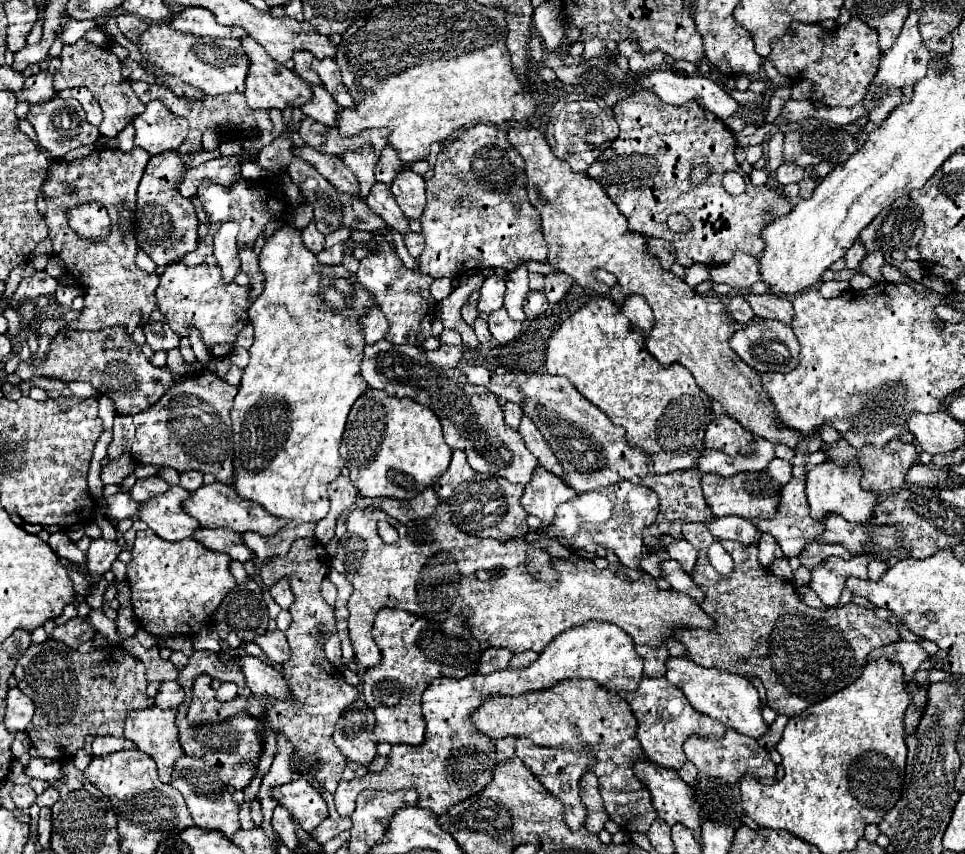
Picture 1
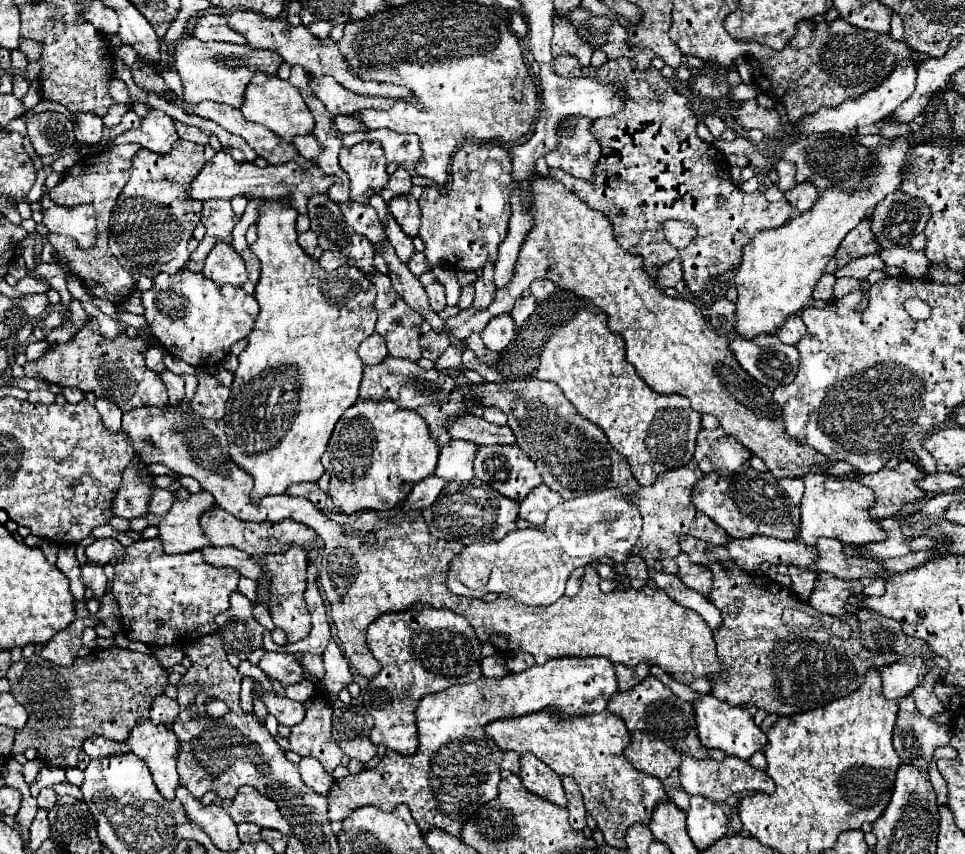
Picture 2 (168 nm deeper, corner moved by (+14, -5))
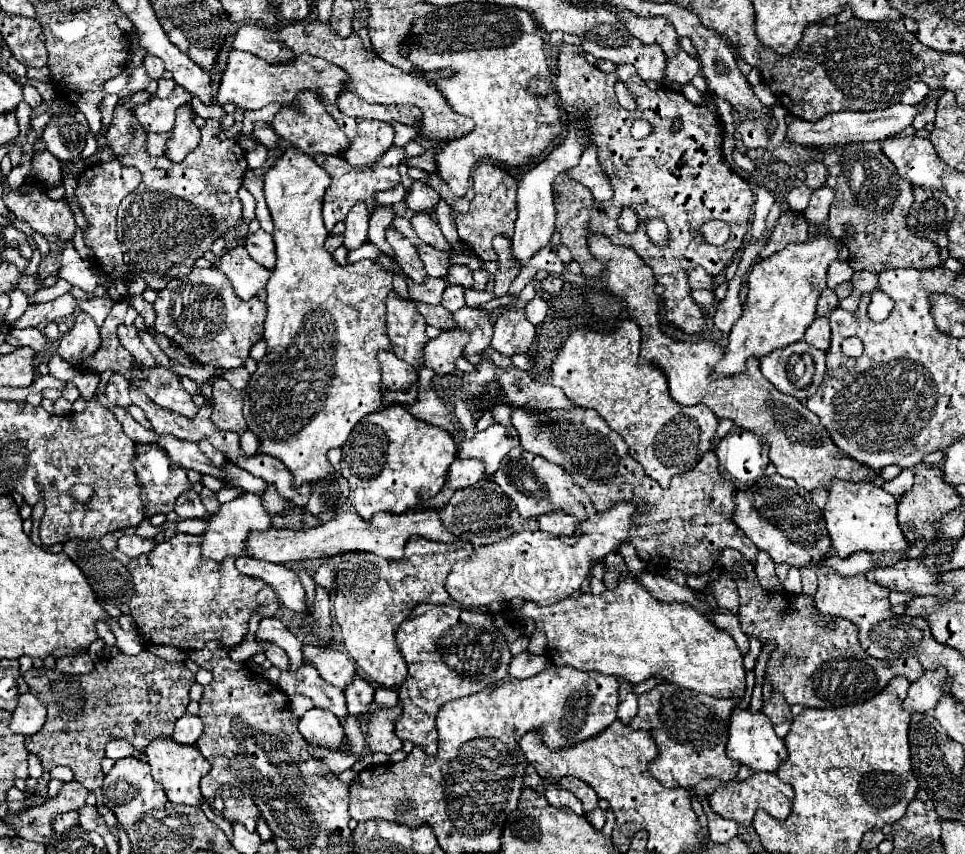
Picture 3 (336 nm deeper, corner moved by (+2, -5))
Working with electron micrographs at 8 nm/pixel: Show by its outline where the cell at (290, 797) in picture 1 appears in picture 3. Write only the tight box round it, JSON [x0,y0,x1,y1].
[223,797,259,831]

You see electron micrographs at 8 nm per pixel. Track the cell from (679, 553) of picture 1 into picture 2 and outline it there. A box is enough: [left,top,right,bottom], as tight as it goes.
[673,553,711,595]

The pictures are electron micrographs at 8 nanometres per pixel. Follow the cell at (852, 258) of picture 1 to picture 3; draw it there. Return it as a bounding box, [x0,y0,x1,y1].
[823,141,941,273]

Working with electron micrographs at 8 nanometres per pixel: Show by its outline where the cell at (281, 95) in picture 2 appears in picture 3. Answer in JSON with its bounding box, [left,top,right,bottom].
[271,91,349,157]

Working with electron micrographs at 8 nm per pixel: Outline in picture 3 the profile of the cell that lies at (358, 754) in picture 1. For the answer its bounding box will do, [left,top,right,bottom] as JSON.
[367,707,403,755]

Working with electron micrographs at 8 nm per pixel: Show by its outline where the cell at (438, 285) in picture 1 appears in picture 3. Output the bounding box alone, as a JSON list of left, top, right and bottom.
[441,285,465,311]

